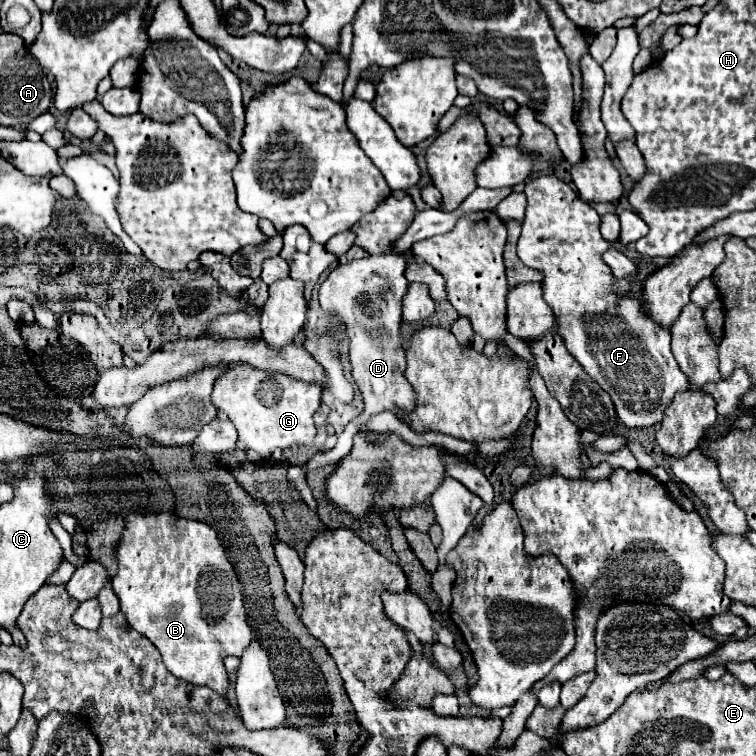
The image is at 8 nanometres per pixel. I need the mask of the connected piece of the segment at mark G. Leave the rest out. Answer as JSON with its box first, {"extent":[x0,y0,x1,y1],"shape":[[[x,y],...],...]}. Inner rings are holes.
{"extent":[212,364,324,458],"shape":[[[236,364],[216,380],[212,402],[234,422],[238,430],[238,448],[244,448],[260,458],[278,456],[282,448],[294,444],[310,444],[316,436],[312,414],[320,406],[324,386],[292,380],[292,376],[270,378],[266,372],[252,370],[248,364]]]}

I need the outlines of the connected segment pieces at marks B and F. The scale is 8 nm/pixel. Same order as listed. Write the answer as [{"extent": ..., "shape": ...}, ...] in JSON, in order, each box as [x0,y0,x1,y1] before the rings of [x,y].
[{"extent":[112,512,252,696],"shape":[[[174,512],[148,516],[130,514],[124,520],[124,534],[116,542],[116,560],[118,574],[112,578],[112,590],[120,600],[120,610],[128,624],[160,650],[166,668],[174,676],[194,686],[208,686],[226,696],[228,674],[222,658],[228,654],[242,654],[252,640],[252,632],[246,622],[238,576],[216,532],[208,528],[208,524],[180,518]]]},{"extent":[518,174,690,428],"shape":[[[554,174],[530,178],[524,194],[528,196],[528,206],[522,236],[518,240],[518,256],[528,268],[538,270],[544,276],[544,300],[556,316],[556,330],[564,340],[566,350],[582,364],[586,374],[610,394],[616,414],[626,426],[648,428],[658,424],[676,392],[690,388],[690,380],[684,378],[670,352],[670,332],[652,324],[644,312],[640,312],[640,302],[636,298],[616,300],[616,296],[600,296],[600,292],[608,288],[608,280],[612,280],[612,270],[600,260],[600,252],[610,246],[600,236],[600,216],[590,204],[580,200],[580,196],[576,196],[576,192]]]}]

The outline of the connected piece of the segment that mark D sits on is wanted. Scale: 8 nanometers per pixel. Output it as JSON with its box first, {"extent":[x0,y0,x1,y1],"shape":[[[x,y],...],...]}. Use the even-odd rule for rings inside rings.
{"extent":[306,186,512,472],"shape":[[[510,186],[496,188],[496,190],[476,188],[472,192],[472,196],[468,196],[464,206],[460,206],[460,212],[444,214],[440,210],[428,208],[428,210],[416,214],[410,228],[392,244],[392,254],[366,256],[366,258],[354,260],[350,264],[338,266],[322,282],[322,286],[320,286],[322,310],[332,316],[338,316],[344,322],[344,332],[350,338],[352,378],[362,392],[364,412],[346,426],[346,430],[338,438],[338,444],[330,452],[316,454],[308,460],[306,472],[320,468],[320,466],[326,466],[326,464],[336,464],[336,460],[342,460],[352,450],[350,440],[354,438],[358,426],[362,422],[366,422],[370,416],[374,416],[382,410],[390,410],[390,412],[412,410],[416,404],[416,394],[412,392],[412,386],[408,384],[408,380],[402,374],[406,360],[404,360],[404,348],[402,348],[402,338],[400,338],[400,322],[402,322],[400,300],[404,298],[404,294],[408,290],[408,282],[404,280],[404,268],[408,262],[404,260],[404,254],[410,250],[412,242],[452,230],[456,216],[460,216],[464,212],[494,210],[510,194],[512,194]]]}

